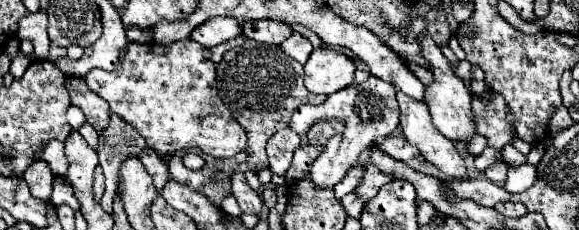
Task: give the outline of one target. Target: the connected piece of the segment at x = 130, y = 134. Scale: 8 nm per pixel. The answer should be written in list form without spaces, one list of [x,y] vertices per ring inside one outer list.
[[[111,114],[109,126],[105,128],[105,132],[99,134],[99,146],[97,146],[99,166],[103,168],[103,174],[107,180],[107,188],[101,198],[101,206],[107,214],[113,213],[115,176],[119,176],[121,160],[125,160],[127,156],[139,156],[145,146],[147,144],[143,136],[133,126],[129,126],[117,114]]]

